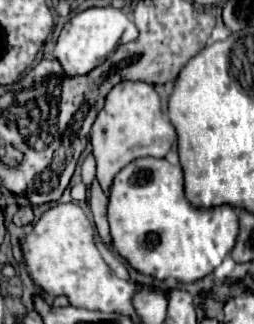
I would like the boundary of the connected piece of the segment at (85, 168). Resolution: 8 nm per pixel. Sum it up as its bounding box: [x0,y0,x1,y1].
[81,154,95,188]

